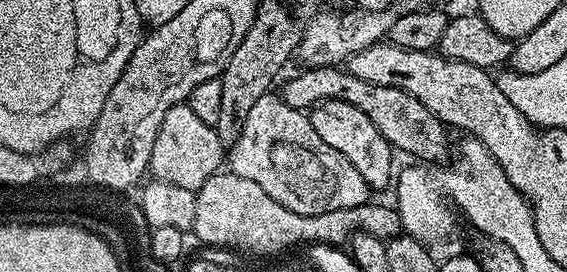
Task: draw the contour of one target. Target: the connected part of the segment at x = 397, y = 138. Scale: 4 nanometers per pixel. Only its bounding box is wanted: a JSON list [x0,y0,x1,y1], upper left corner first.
[280,66,452,165]

